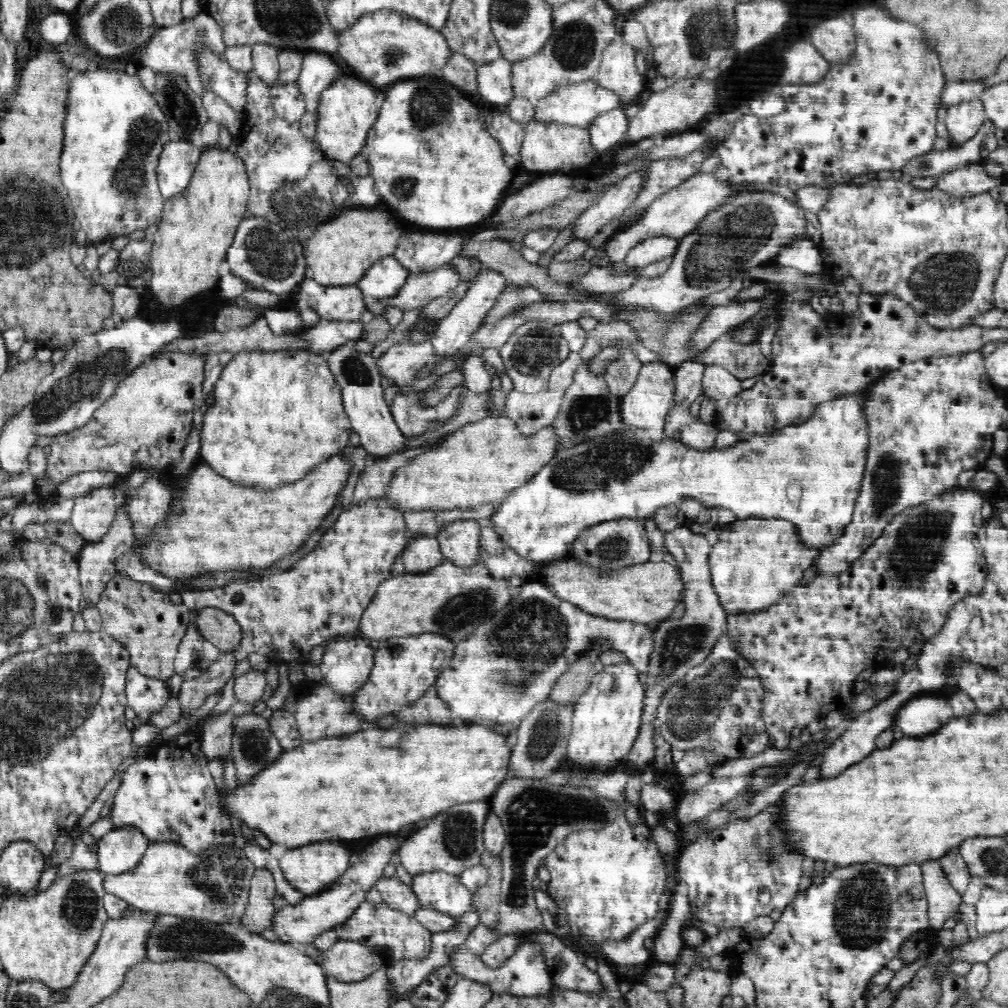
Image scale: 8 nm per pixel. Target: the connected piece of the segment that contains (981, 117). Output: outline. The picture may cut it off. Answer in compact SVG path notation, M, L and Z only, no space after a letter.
M981 98L951 105L947 110L945 124L952 145L959 145L972 138L987 117L986 107Z

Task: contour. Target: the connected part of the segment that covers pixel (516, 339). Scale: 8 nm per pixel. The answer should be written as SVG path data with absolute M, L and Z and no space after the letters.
M528 318L524 324L520 324L512 330L508 342L501 348L501 355L505 370L512 379L513 388L525 393L536 394L540 390L548 388L549 375L554 366L558 366L568 356L568 345L560 337L559 325L538 318Z

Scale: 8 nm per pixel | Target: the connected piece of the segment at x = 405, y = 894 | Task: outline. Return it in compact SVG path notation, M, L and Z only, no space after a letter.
M395 874L394 876L385 875L374 882L374 889L380 893L382 902L397 911L404 911L412 915L412 910L416 910L419 900L413 890Z

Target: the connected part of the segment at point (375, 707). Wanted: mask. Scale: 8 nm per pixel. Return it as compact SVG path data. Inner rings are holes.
M420 632L412 636L392 636L380 641L373 657L373 668L360 691L354 694L355 707L368 720L374 720L398 711L420 698L433 687L436 678L451 663L456 642L444 632Z

